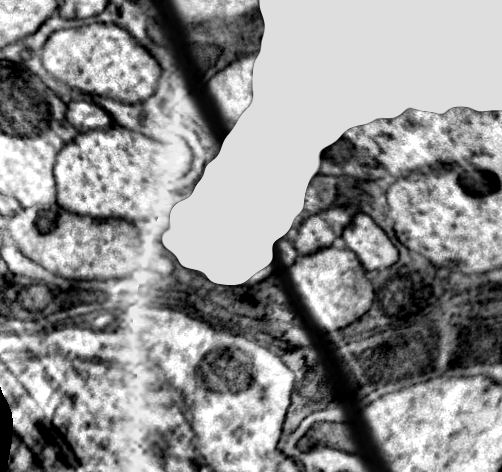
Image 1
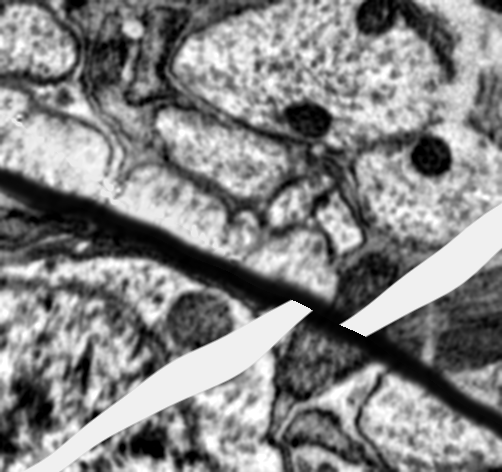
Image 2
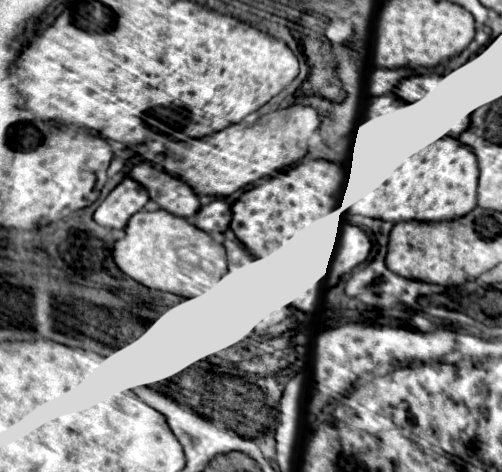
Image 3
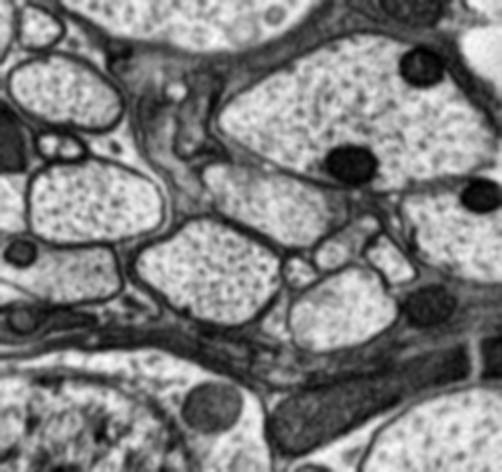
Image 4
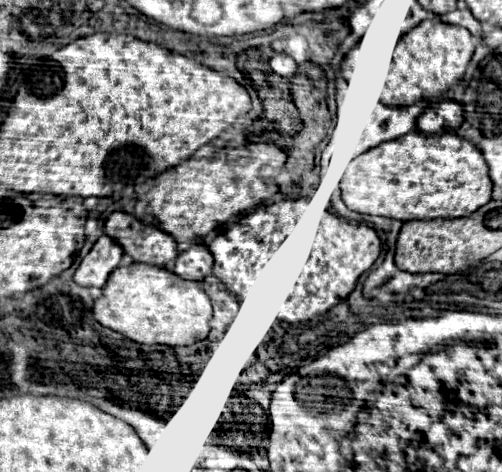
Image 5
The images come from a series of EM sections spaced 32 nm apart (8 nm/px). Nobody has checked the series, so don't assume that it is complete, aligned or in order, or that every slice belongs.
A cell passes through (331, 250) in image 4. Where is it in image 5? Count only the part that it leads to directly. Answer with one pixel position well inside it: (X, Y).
(143, 244)

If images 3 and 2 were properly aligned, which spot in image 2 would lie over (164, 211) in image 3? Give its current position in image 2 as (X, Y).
(297, 227)

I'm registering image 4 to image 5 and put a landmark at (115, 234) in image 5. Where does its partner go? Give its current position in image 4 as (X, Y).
(371, 234)

